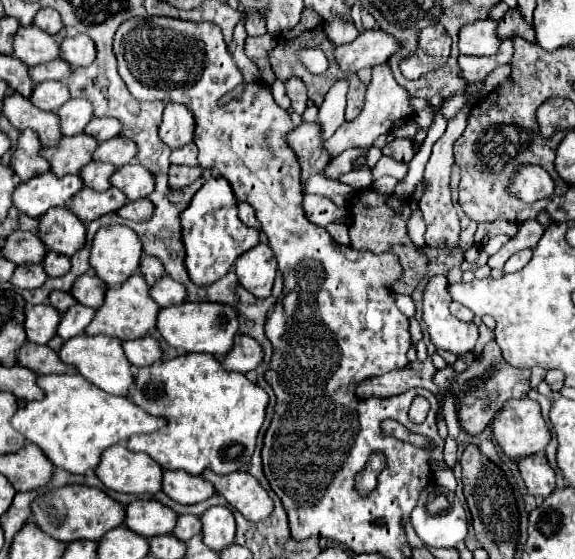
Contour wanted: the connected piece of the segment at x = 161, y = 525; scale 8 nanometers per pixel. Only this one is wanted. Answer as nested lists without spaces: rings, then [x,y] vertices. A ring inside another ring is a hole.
[[[137,499],[127,505],[125,527],[135,531],[137,535],[143,535],[145,539],[171,533],[175,521],[177,521],[177,513],[161,505],[159,501]]]

